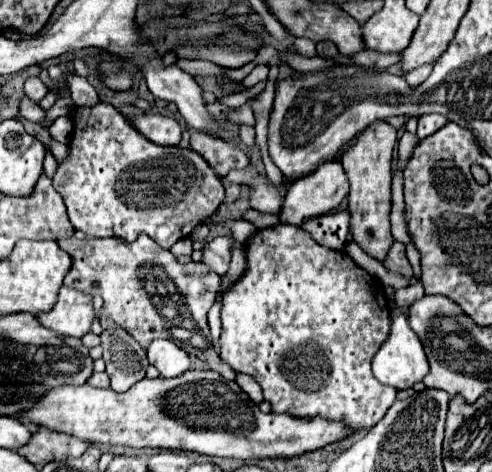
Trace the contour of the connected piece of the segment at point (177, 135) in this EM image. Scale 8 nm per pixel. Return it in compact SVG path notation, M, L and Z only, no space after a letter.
M138 115L132 119L134 127L154 143L178 145L182 139L182 129L174 117L166 115Z

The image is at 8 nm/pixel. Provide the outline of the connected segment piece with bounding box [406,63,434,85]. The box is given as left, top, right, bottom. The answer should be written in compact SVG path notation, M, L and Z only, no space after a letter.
M428 63L428 65L422 65L420 69L416 67L416 69L408 71L408 73L406 73L406 79L408 79L408 83L412 83L412 85L420 85L420 81L424 81L424 79L430 75L430 71L432 71L432 65L434 65L434 63Z

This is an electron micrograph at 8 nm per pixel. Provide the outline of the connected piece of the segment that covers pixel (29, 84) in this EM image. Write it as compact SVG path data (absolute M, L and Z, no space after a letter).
M28 77L24 81L24 95L34 103L39 103L48 91L47 86L38 77Z

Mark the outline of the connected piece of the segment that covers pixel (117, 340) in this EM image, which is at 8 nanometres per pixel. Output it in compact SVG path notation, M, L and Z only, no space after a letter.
M104 329L100 339L110 387L116 393L124 393L136 381L144 379L148 367L146 349L132 335L128 335L126 329Z

